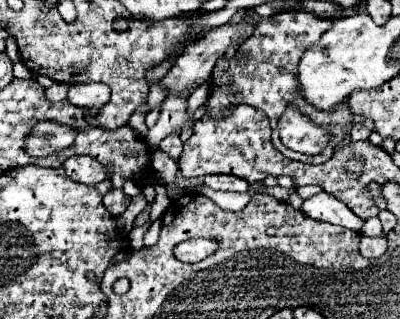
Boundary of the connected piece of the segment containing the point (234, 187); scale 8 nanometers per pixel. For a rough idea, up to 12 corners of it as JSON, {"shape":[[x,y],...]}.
{"shape":[[207,175],[215,191],[245,193],[249,183],[233,175]]}

